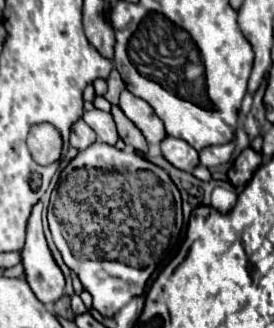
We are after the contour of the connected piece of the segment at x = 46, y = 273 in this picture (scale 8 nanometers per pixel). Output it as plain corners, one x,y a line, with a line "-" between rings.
41,202
33,206
33,212
27,220
27,242
23,248
23,266
27,274
27,282
35,296
45,304
51,306
55,300
63,296
65,278
55,264
41,226

